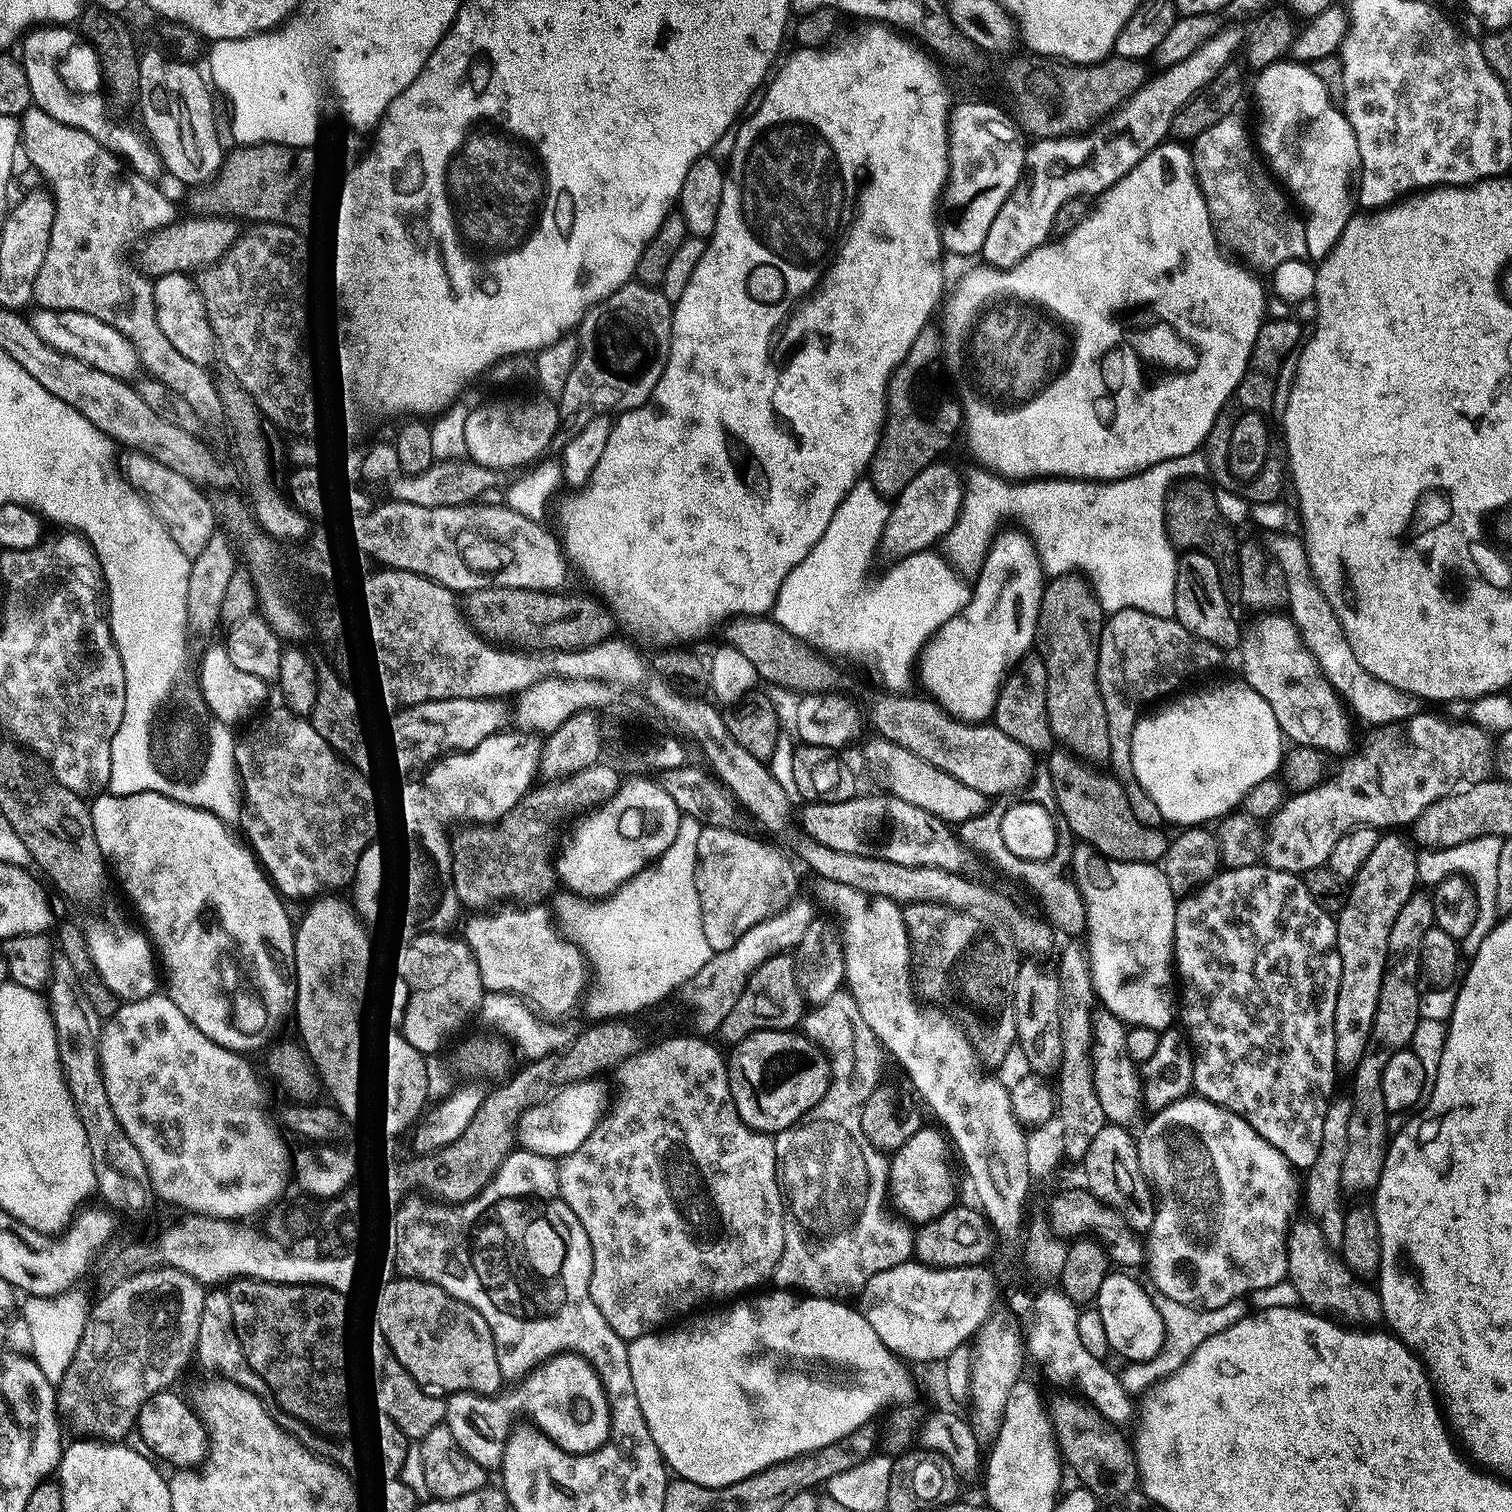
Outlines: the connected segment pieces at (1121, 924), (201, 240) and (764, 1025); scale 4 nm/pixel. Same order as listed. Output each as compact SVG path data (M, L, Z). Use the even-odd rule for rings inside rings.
M1099 851L1079 853L1078 863L1074 868L1074 879L1080 886L1080 893L1084 899L1086 906L1086 937L1088 936L1088 948L1086 947L1086 955L1088 958L1088 967L1092 969L1092 987L1096 989L1099 1003L1103 1005L1107 1011L1113 1016L1117 1016L1119 1020L1124 1021L1125 1025L1136 1027L1144 1025L1148 1029L1156 1031L1167 1031L1176 1020L1176 993L1174 994L1174 986L1176 987L1176 971L1175 971L1175 938L1176 938L1176 906L1178 898L1170 889L1169 879L1161 865L1151 861L1139 860L1115 860L1109 858Z
M218 216L207 218L192 218L196 220L184 220L173 223L165 228L157 228L149 231L143 237L139 245L140 253L137 254L135 263L139 271L155 278L167 272L187 273L188 268L195 264L199 266L211 266L232 247L234 235L232 236L233 221ZM144 244L144 245L143 245ZM140 263L140 264L139 264Z
M781 954L770 958L752 975L747 990L742 994L718 1030L724 1040L738 1046L755 1032L786 1032L795 1029L806 1015L804 992L800 989L800 974L796 971L796 958Z

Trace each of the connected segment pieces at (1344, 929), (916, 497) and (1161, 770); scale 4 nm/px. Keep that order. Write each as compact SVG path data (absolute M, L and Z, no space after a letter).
M1400 834L1381 835L1378 846L1366 858L1362 870L1350 881L1346 906L1335 917L1336 945L1342 958L1342 982L1338 990L1338 1006L1334 1006L1334 1054L1337 1069L1355 1070L1362 1062L1362 1054L1366 1054L1366 1046L1370 1042L1370 1030L1374 1026L1374 1014L1378 1010L1378 990L1382 986L1382 974L1388 957L1390 942L1390 926L1394 926L1402 906L1417 891L1416 854L1417 849L1407 839L1396 836Z
M933 462L927 464L911 482L903 488L900 493L891 501L888 510L888 521L884 527L883 534L880 535L879 555L885 556L888 562L904 560L910 554L915 552L926 552L933 547L935 542L943 541L949 530L954 526L954 522L960 513L960 503L964 497L964 485L962 476L955 472L948 464L944 462Z
M1228 680L1225 684L1204 688L1201 692L1188 692L1185 696L1178 697L1173 704L1166 705L1161 712L1156 712L1153 716L1141 715L1136 721L1132 735L1132 773L1135 780L1137 779L1144 787L1141 789L1158 806L1161 817L1167 823L1169 820L1172 824L1180 824L1179 826L1204 826L1209 823L1207 820L1219 821L1229 812L1239 809L1243 805L1245 796L1250 790L1254 790L1254 786L1258 786L1258 782L1273 779L1280 771L1280 762L1284 759L1286 751L1286 740L1278 726L1278 718L1274 718L1274 710L1270 708L1270 702L1266 702L1266 698L1258 690L1254 690L1247 682L1237 680Z

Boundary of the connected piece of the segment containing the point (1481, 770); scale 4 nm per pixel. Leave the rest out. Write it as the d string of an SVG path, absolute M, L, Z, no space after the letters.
M1417 714L1410 717L1409 720L1399 720L1393 724L1381 724L1373 727L1371 731L1369 731L1372 733L1365 738L1364 745L1360 748L1360 753L1358 753L1357 756L1349 755L1347 757L1349 760L1337 770L1336 777L1334 777L1334 772L1334 775L1331 778L1325 779L1323 784L1314 786L1305 792L1297 792L1289 795L1275 814L1267 821L1266 835L1264 837L1264 855L1262 857L1263 863L1267 864L1269 868L1277 868L1278 870L1286 870L1287 872L1295 872L1297 874L1302 874L1311 868L1323 868L1327 865L1328 859L1330 858L1330 850L1334 850L1334 845L1338 843L1338 838L1342 838L1350 830L1363 828L1365 826L1379 828L1381 830L1396 830L1399 829L1396 828L1399 824L1411 826L1416 823L1417 818L1422 814L1422 810L1426 810L1426 806L1430 806L1434 801L1440 800L1443 796L1449 796L1451 792L1457 791L1461 786L1477 784L1478 782L1489 779L1489 777L1493 775L1494 740L1489 733L1479 728L1476 724L1457 722L1451 718L1445 718L1443 715L1441 715L1442 717L1424 715L1425 714Z

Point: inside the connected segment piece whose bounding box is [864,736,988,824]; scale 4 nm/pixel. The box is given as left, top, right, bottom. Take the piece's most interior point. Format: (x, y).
(900, 772)

